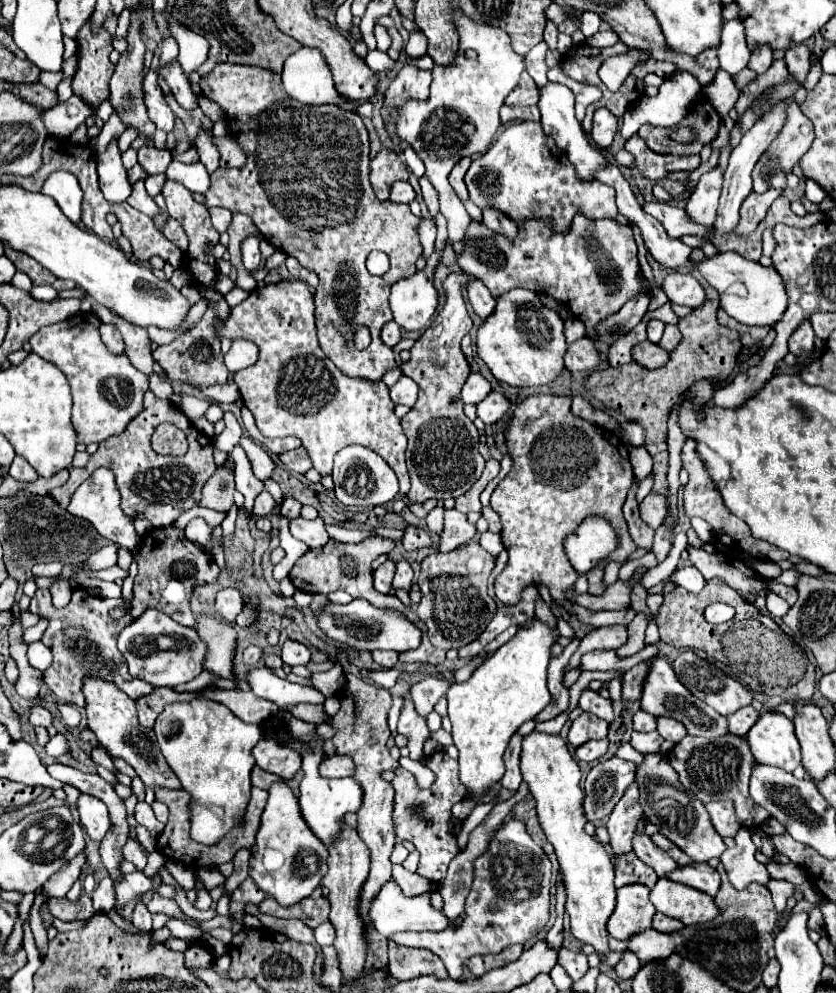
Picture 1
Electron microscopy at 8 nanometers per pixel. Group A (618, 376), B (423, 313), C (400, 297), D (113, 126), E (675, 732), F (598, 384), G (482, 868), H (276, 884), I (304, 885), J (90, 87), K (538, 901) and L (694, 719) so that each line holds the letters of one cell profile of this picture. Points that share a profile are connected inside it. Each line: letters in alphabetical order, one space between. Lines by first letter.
A F
B C
D
E
G K
H I
J
L

